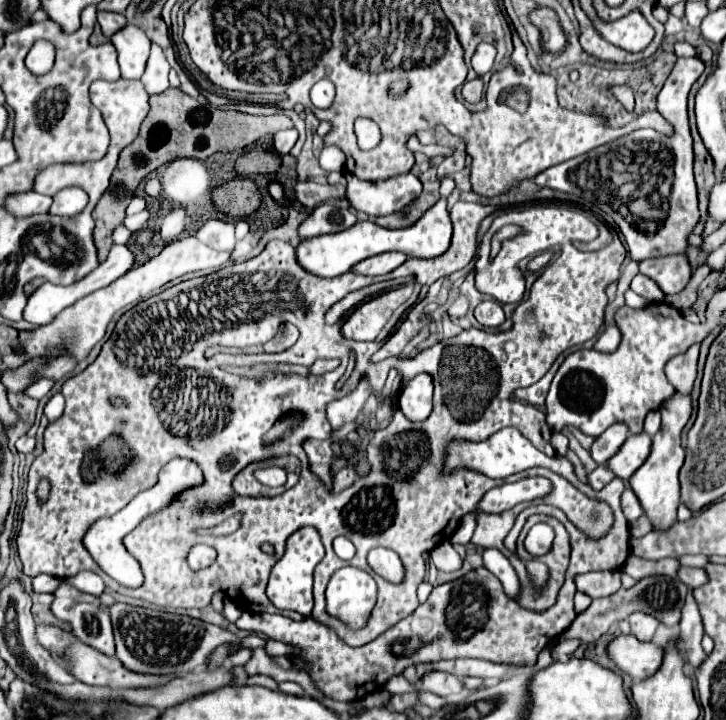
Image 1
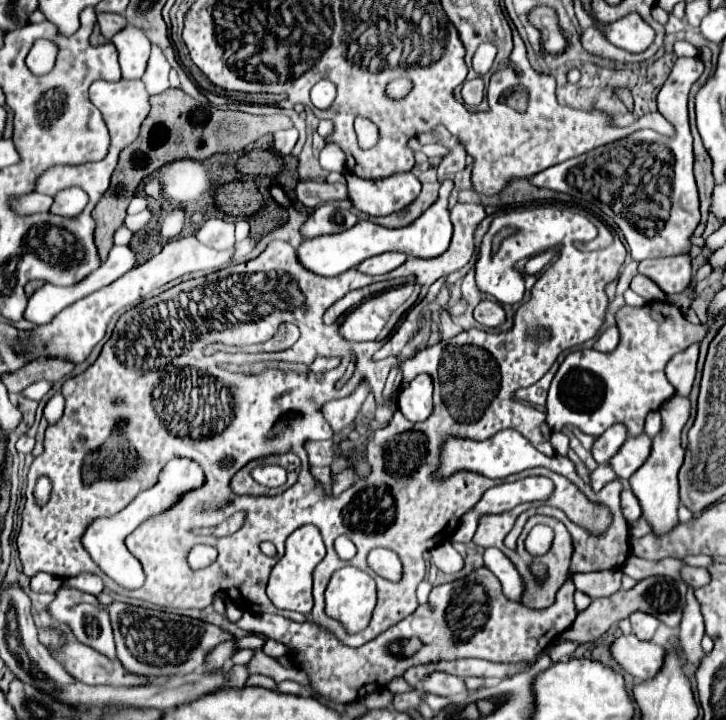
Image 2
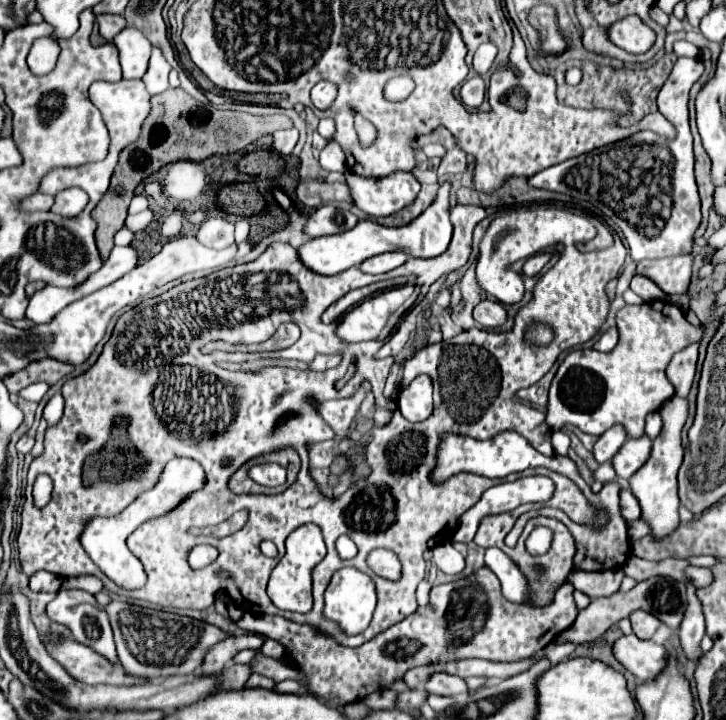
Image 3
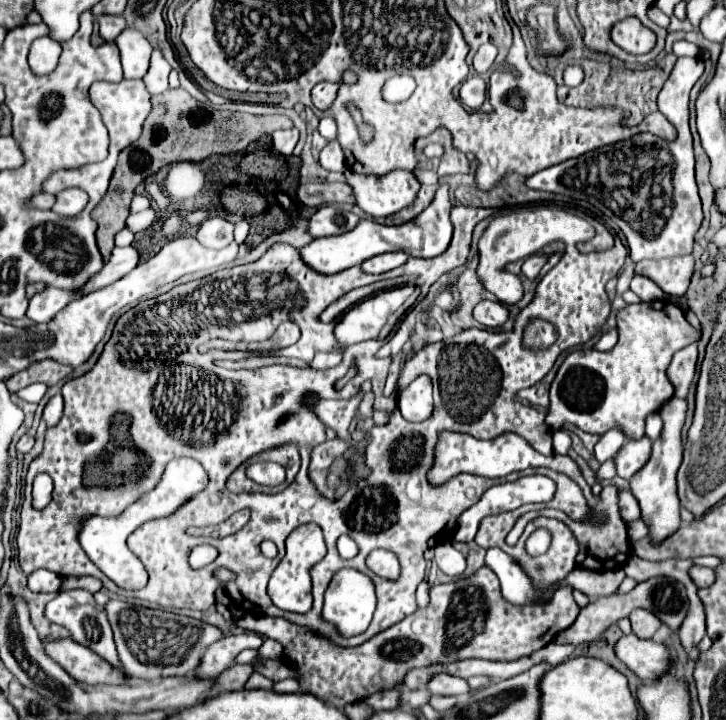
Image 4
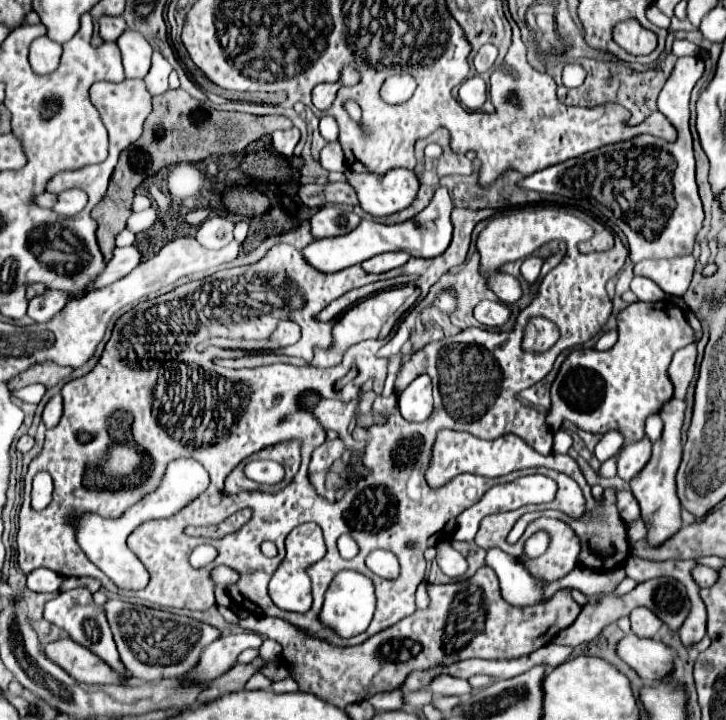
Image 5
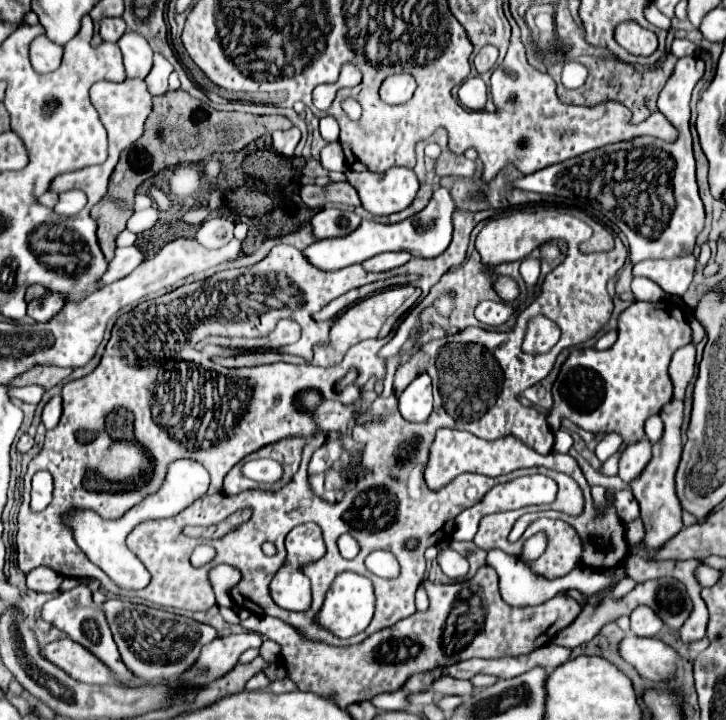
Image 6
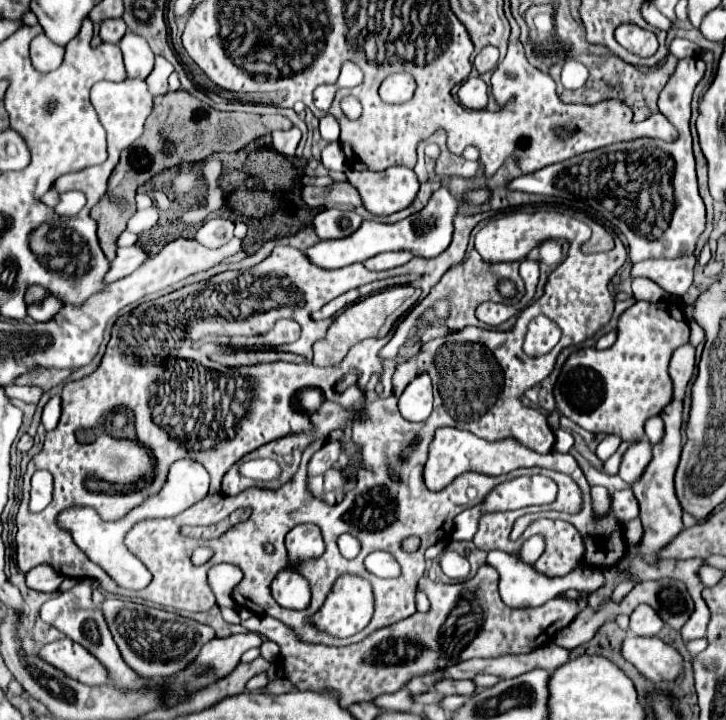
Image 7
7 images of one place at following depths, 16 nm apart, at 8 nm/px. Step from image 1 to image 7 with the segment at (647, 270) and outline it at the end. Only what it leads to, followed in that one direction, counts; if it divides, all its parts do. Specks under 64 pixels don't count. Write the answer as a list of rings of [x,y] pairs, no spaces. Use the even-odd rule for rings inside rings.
[[[650,258],[632,266],[632,276],[646,276],[654,280],[664,292],[672,296],[682,296],[692,284],[692,270],[696,258]]]

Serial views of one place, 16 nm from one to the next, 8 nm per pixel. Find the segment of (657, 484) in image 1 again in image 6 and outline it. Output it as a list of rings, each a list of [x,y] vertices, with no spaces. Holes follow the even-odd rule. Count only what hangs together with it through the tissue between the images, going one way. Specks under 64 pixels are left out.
[[[670,400],[670,404],[666,404],[660,410],[660,416],[664,420],[664,434],[652,446],[652,460],[646,464],[646,468],[640,472],[640,476],[634,478],[630,484],[634,498],[640,504],[640,518],[644,520],[644,526],[648,528],[646,538],[644,538],[646,548],[660,548],[660,544],[666,544],[682,528],[682,518],[680,518],[682,508],[680,508],[680,502],[676,496],[674,474],[678,470],[680,456],[682,456],[680,428],[684,422],[684,402],[682,400]]]

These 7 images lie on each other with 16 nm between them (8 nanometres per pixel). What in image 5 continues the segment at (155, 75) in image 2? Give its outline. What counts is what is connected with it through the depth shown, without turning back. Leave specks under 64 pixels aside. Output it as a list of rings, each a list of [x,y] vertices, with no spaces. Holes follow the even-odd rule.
[[[154,52],[152,54],[152,66],[150,66],[148,74],[144,76],[146,88],[152,96],[158,96],[158,94],[168,90],[168,74],[170,72],[172,72],[172,66],[168,64],[168,60],[160,52]]]

